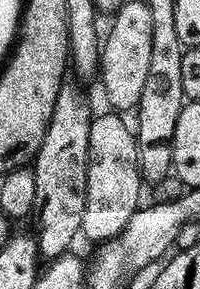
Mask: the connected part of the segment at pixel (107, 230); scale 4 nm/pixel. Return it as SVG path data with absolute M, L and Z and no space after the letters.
M109 113L113 115L97 115L92 116L89 125L89 168L87 169L87 205L85 206L85 212L83 213L83 225L81 226L81 235L84 238L97 239L96 241L104 241L115 237L118 233L125 228L127 221L131 221L131 217L137 212L139 204L142 202L141 199L141 187L143 188L143 180L141 177L141 171L137 168L137 136L134 128L129 127L124 123L122 116L117 113Z

